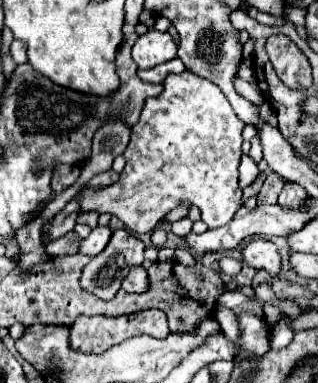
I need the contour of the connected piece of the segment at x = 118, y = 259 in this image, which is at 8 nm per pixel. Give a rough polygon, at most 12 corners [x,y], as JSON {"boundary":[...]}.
{"boundary":[[112,233],[80,287],[112,301],[124,275],[144,261],[144,243]]}

